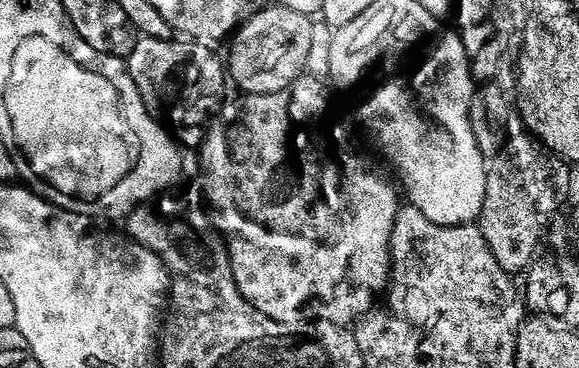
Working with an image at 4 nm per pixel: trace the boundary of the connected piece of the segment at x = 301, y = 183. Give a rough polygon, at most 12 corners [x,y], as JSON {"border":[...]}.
{"border":[[322,78],[201,141],[243,299],[340,322],[391,281],[399,189]]}

